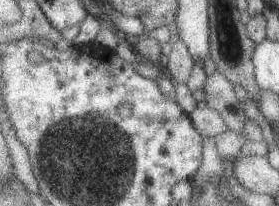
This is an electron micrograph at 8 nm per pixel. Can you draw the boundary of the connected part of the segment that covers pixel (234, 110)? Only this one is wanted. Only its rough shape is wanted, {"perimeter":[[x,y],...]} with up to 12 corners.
{"perimeter":[[217,70],[204,91],[208,107],[222,113],[231,130],[250,118],[235,86]]}

